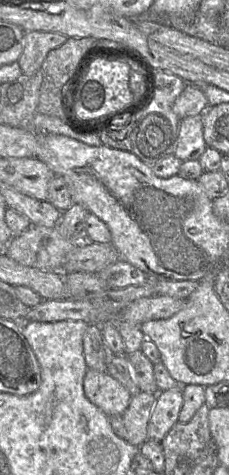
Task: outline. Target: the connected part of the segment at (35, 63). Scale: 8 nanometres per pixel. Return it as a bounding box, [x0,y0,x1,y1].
[17,31,67,75]

